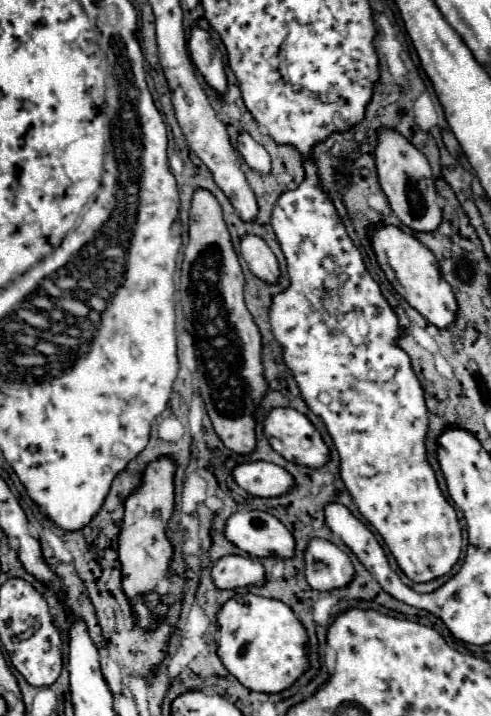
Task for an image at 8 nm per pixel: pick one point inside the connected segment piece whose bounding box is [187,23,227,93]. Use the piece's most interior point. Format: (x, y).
(207, 59)

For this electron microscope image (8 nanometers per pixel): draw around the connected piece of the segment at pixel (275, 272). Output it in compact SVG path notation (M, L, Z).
M243 235L239 241L239 251L243 259L249 263L251 271L269 283L275 283L279 277L279 265L273 255L273 251L267 247L267 243L261 237L255 235Z

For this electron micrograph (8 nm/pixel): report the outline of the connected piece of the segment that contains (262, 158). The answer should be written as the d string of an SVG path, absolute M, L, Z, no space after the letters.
M245 131L239 133L237 151L243 155L245 163L247 163L251 169L257 169L257 171L261 171L261 173L269 173L269 169L271 169L269 153L267 153L265 147L261 147L249 133L245 133Z

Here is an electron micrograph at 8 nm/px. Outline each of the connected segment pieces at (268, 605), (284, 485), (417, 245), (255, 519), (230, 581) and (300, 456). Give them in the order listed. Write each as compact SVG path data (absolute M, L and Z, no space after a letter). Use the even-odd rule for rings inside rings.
M239 593L217 611L217 655L221 663L245 687L263 693L279 693L307 669L307 633L297 615L277 599Z
M253 461L239 463L233 469L235 483L255 497L277 497L293 487L293 477L275 463Z
M375 225L369 239L379 267L383 269L385 277L395 287L395 291L435 327L441 329L451 325L455 321L457 301L451 287L447 283L441 283L441 271L433 253L411 233L405 233L395 225Z
M263 511L233 513L225 521L225 539L231 541L233 545L237 545L241 551L249 553L251 557L281 557L281 559L287 559L287 557L293 555L293 549L295 549L293 535L285 529L285 525L281 525L281 521L277 521L273 515L263 513Z
M225 555L221 557L213 569L211 579L217 589L237 589L265 581L265 569L259 561L243 555Z
M291 407L271 409L267 413L267 417L263 419L263 431L265 431L269 445L291 463L297 463L297 465L303 465L303 467L317 467L317 465L323 465L329 457L329 449L323 443L317 429L311 425L311 421L303 413L299 413Z

